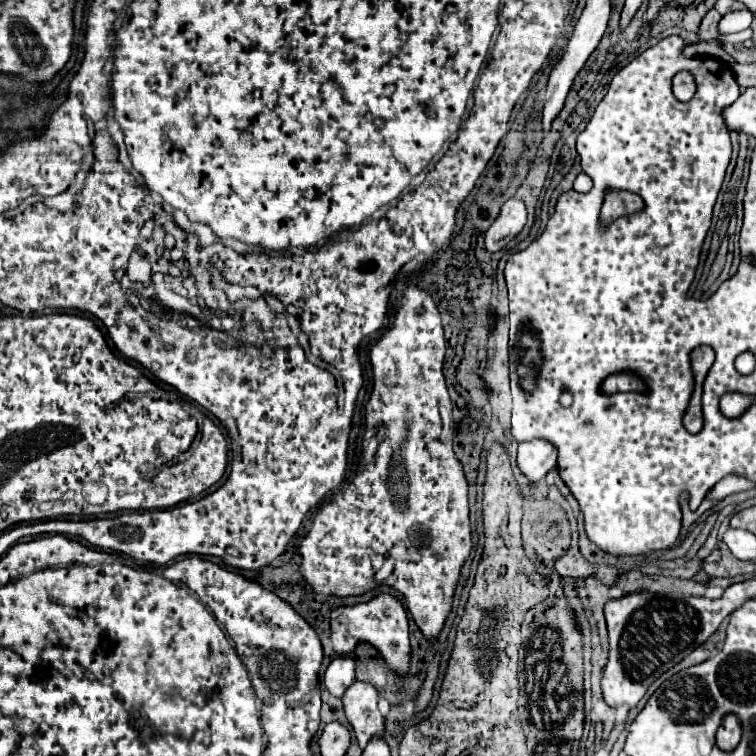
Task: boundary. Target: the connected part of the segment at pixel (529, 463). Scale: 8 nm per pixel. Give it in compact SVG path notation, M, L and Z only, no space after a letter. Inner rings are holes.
M532 440L518 446L518 468L530 482L540 482L554 466L556 452L546 440Z

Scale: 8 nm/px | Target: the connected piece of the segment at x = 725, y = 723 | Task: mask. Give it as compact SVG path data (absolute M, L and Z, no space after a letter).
M726 716L722 720L722 726L718 728L716 732L716 744L722 748L722 750L732 750L734 746L738 746L740 742L740 720L736 716Z

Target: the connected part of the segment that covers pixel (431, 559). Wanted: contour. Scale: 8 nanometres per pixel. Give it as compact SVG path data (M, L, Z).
M410 286L404 292L402 302L398 304L398 312L396 312L396 322L392 326L392 330L388 330L384 334L384 338L380 338L372 348L370 348L370 362L372 362L372 378L374 378L374 390L372 396L366 404L366 426L368 432L364 436L364 440L370 440L370 446L366 448L368 452L368 460L362 464L362 470L352 478L350 484L344 486L342 492L338 492L334 496L332 502L328 502L316 516L314 516L314 524L310 528L310 532L306 534L306 538L300 542L300 554L302 554L302 574L306 578L306 582L314 588L314 592L318 594L336 594L336 596L356 596L356 594L364 594L366 590L374 588L374 574L380 570L384 556L388 554L388 550L402 540L406 544L406 548L410 552L418 552L420 560L418 562L408 562L408 560L398 560L394 566L394 572L390 576L390 584L392 588L398 592L398 596L404 598L406 608L410 610L410 614L414 616L418 628L424 632L426 638L434 638L438 636L438 632L444 626L446 616L450 614L452 608L452 594L460 576L460 568L464 564L464 560L470 554L472 548L472 538L470 538L470 518L468 518L468 482L464 478L464 468L460 464L460 460L454 454L452 448L452 438L454 438L455 422L452 417L452 402L448 393L446 380L442 374L442 362L444 362L444 354L446 354L446 338L444 338L444 330L442 330L442 320L440 320L440 312L434 304L434 300L424 292L418 290L416 286Z

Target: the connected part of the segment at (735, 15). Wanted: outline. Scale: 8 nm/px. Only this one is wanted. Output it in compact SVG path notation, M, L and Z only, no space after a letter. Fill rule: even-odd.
M740 10L740 12L728 12L722 16L722 20L718 22L718 32L724 34L732 34L738 30L746 30L752 22L752 14L748 10Z

